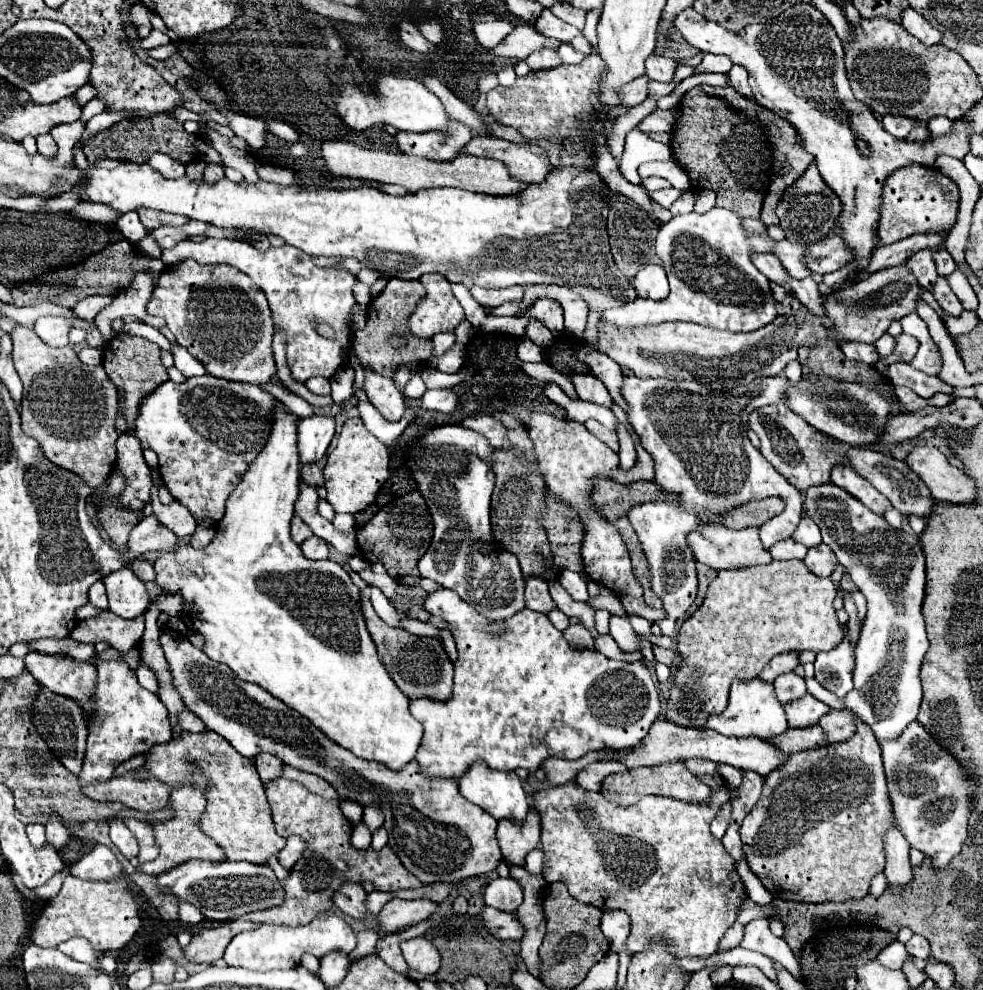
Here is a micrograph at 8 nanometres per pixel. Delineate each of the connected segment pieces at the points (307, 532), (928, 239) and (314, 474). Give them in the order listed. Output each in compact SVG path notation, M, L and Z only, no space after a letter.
M291 519L291 537L295 543L301 545L305 539L313 537L313 533L311 533L311 529L307 529L307 525L301 519Z
M927 233L927 235L915 235L915 237L907 237L903 241L891 243L891 245L879 245L873 249L871 257L869 257L869 265L865 271L859 271L857 277L867 277L871 273L877 273L881 269L889 269L889 267L897 267L901 265L911 253L915 253L915 249L927 249L927 247L935 247L943 237L939 237L939 233Z
M303 465L303 467L301 467L301 477L303 477L303 481L307 481L309 485L315 485L319 497L325 499L325 495L327 495L325 479L323 479L323 473L321 473L321 469L319 469L317 465Z

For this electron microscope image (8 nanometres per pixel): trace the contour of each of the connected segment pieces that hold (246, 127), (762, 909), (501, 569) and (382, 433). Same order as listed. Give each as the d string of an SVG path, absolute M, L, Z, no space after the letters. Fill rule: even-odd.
M221 107L221 115L225 115L229 119L229 127L237 137L243 137L251 147L263 147L265 145L265 123L259 119L251 119L245 115L235 115L233 111L227 111L225 107Z
M745 897L745 899L741 901L741 905L737 907L737 921L743 923L743 925L747 925L749 921L753 921L753 919L757 919L757 917L773 919L775 913L777 913L777 907L775 907L773 901L767 903L767 905L759 905L759 903L755 903L753 899Z
M445 425L427 431L417 447L421 447L421 455L411 455L409 467L435 523L431 547L419 561L421 577L453 589L489 619L515 615L515 611L519 611L525 581L517 557L507 551L497 551L489 523L495 473L491 461L487 465L485 455L491 455L487 451L495 451L495 447L481 433L459 425Z
M361 401L359 403L359 413L361 413L361 419L363 419L365 427L389 449L395 447L395 443L403 435L405 427L409 425L409 417L411 417L411 409L407 409L407 413L405 413L405 417L401 421L391 423L369 401Z

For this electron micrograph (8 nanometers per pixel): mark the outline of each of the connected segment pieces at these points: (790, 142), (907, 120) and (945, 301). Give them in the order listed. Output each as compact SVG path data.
M703 85L703 89L705 89L707 95L717 95L717 97L721 97L721 99L725 99L725 101L727 101L731 107L735 107L737 111L745 113L745 115L751 117L751 119L759 119L759 121L763 121L763 123L767 125L767 129L769 129L769 139L771 139L771 145L773 145L773 149L775 149L775 159L773 159L773 177L771 177L769 193L767 193L767 197L765 197L765 201L763 201L761 221L763 221L767 227L769 227L769 225L777 225L779 219L777 219L777 215L775 215L775 207L777 207L777 203L779 203L779 197L781 197L781 195L785 193L785 189L791 187L791 185L805 173L805 169L815 161L813 155L803 149L803 145L801 145L801 141L799 141L797 129L795 129L787 119L783 119L783 117L775 115L773 111L769 111L769 109L765 109L765 107L761 107L761 105L749 101L749 99L743 97L743 95L739 95L731 85L727 85L727 87L707 87L707 85Z
M885 115L883 117L885 131L891 133L891 135L895 135L899 139L905 139L915 125L927 127L925 121L915 121L911 117L903 117L903 115Z
M945 275L937 277L931 293L937 299L937 303L941 305L941 309L945 309L945 313L949 313L949 315L961 315L963 313L963 307L959 303L959 299L955 297L953 289L949 287L949 281Z

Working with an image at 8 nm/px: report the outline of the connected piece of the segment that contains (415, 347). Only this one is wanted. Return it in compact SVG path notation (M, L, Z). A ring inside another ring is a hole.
M389 279L383 293L369 303L367 325L365 325L365 329L355 331L355 345L353 345L355 355L363 367L371 369L377 375L393 377L393 371L401 363L417 361L423 365L427 361L427 357L431 355L431 341L415 341L415 337L407 329L407 317L411 315L411 309L415 309L415 305L417 305L419 297L423 297L423 293L425 293L425 289L423 289L421 281ZM395 335L405 341L403 347L391 345L391 337L395 337Z

